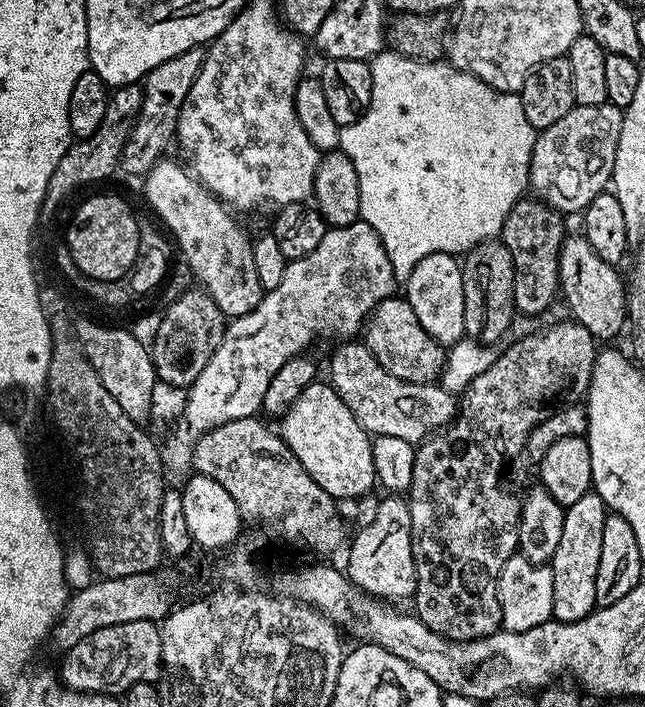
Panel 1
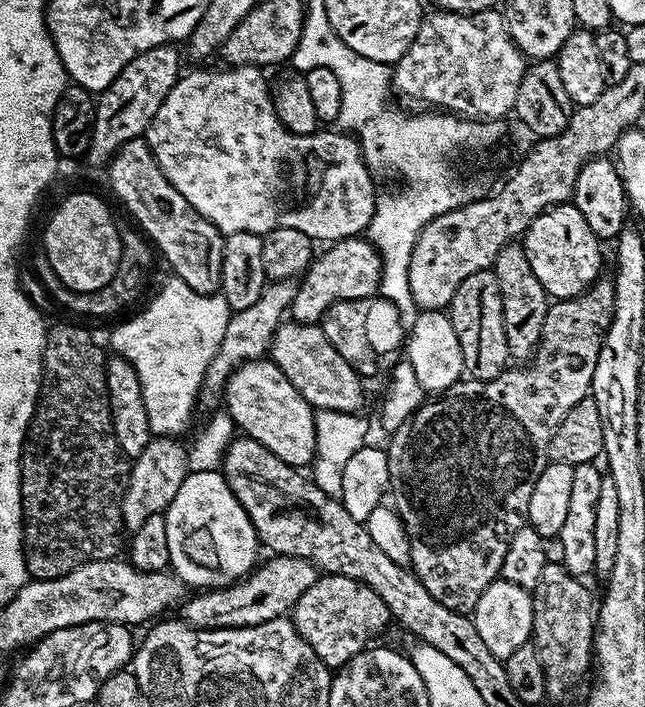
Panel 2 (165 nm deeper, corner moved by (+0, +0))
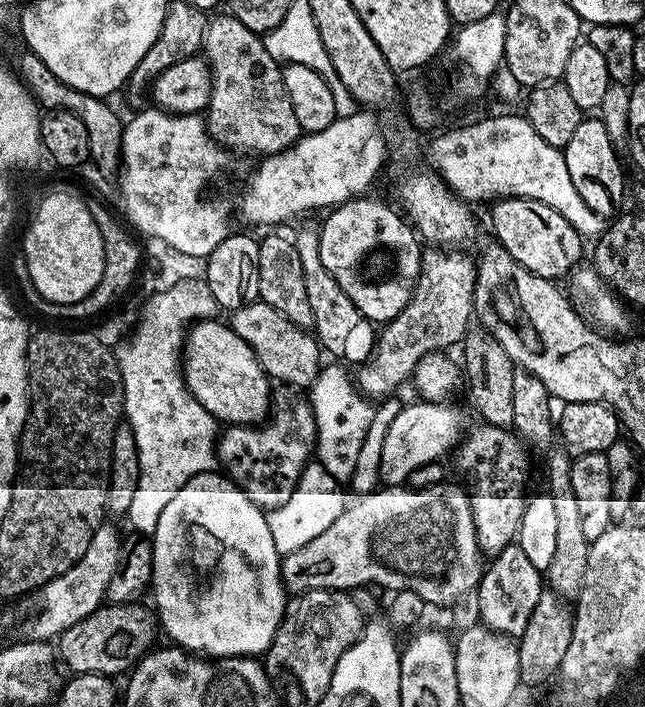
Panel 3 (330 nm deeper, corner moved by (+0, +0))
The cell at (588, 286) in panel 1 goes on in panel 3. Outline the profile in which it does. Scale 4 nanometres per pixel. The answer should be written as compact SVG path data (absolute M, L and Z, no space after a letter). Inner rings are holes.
M501 198L491 205L492 228L496 231L495 243L503 246L526 270L538 274L542 278L556 282L567 277L568 273L581 261L580 251L583 250L585 241L550 206L537 200L521 200L519 198Z

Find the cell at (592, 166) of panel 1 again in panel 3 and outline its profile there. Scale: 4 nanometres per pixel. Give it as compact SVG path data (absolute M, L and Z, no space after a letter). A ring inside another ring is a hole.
M432 246L421 255L420 273L411 298L394 319L379 329L371 356L355 369L355 386L368 400L380 402L391 397L399 384L408 384L413 379L421 358L431 352L448 350L451 344L459 345L468 334L468 323L474 320L477 261L460 251L464 250Z

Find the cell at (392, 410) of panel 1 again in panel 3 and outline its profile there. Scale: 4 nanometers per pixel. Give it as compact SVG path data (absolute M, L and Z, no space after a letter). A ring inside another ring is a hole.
M257 302L250 306L242 306L237 312L231 313L232 329L254 350L262 370L273 381L281 380L281 385L291 386L296 390L308 390L316 380L322 367L322 349L311 331L299 328L286 319L274 306Z

